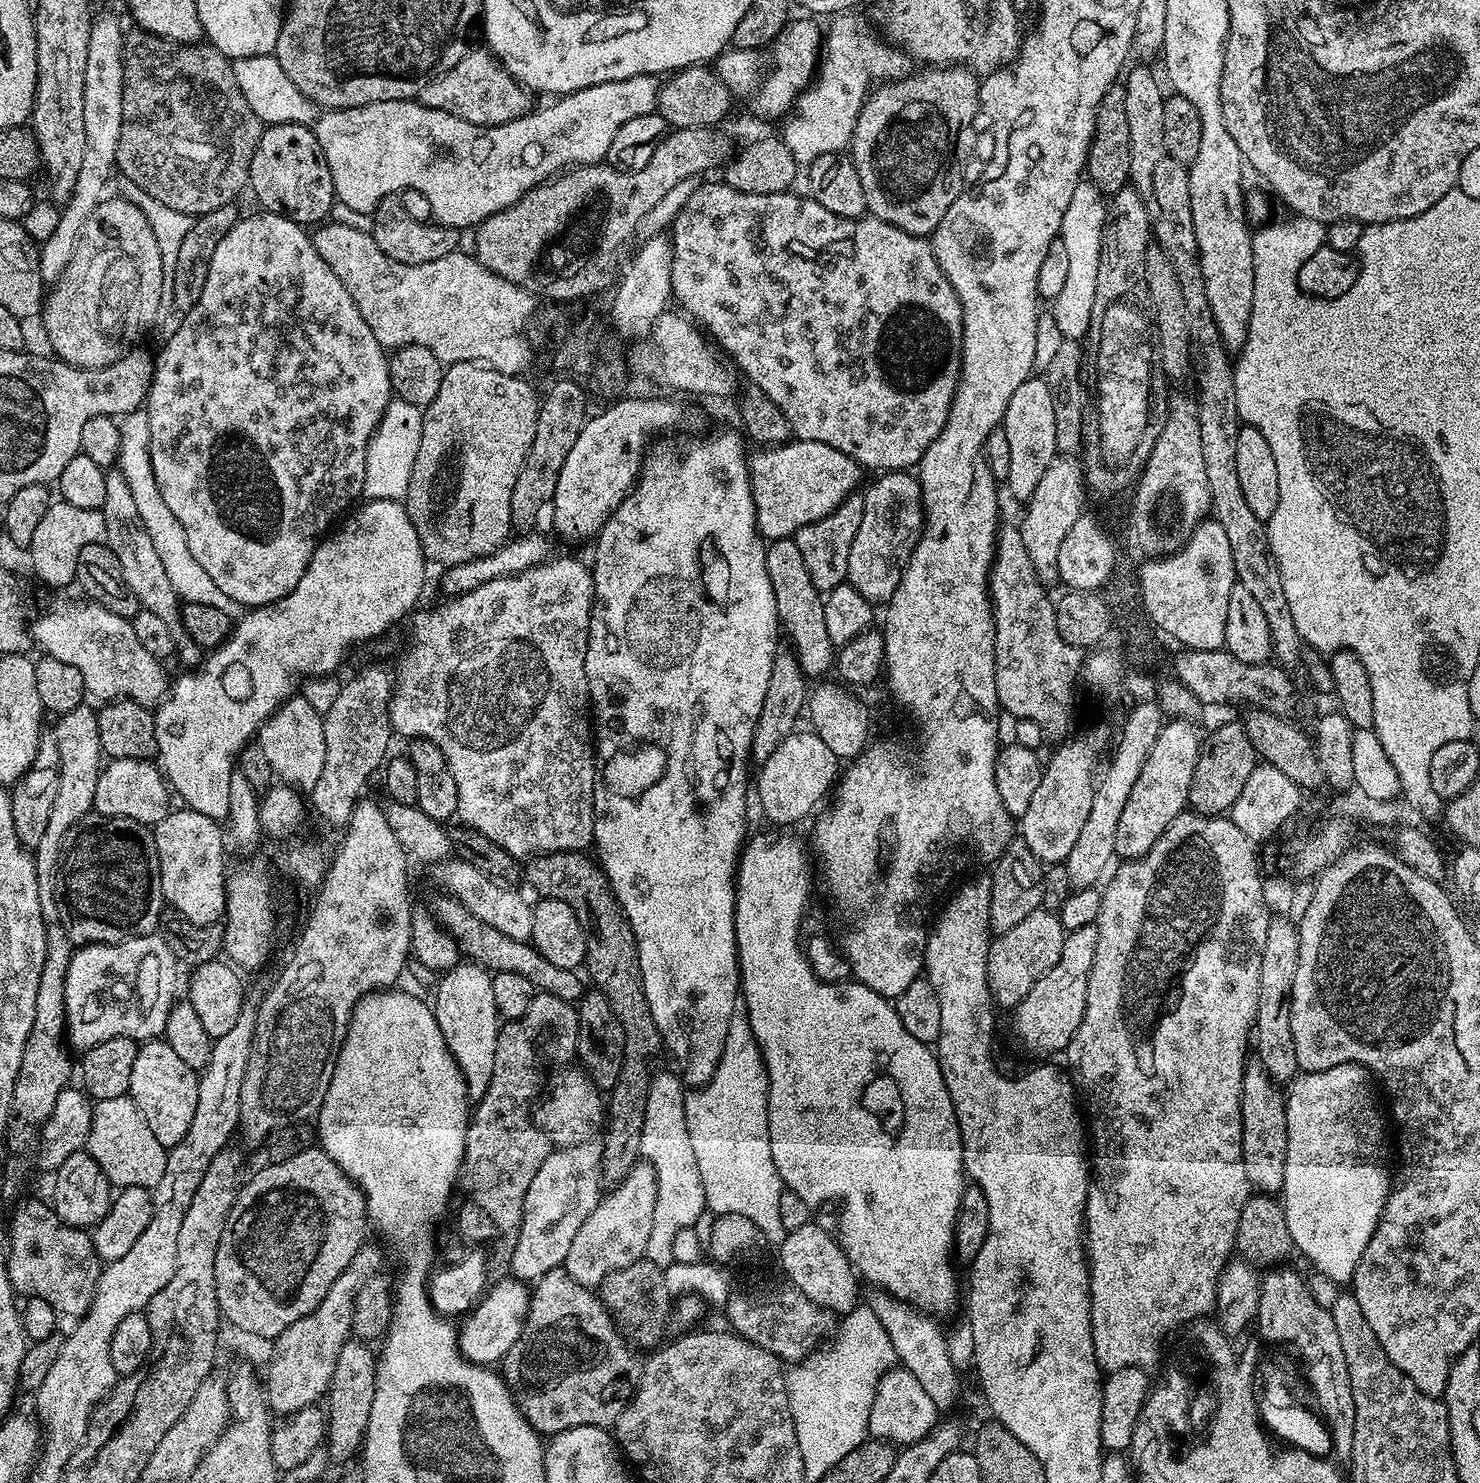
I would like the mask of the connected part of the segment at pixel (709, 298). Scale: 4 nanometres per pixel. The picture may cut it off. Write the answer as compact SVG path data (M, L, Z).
M725 182L701 183L700 188L690 194L690 202L686 202L670 227L670 278L675 303L680 303L679 307L697 325L706 329L707 335L727 353L730 360L732 355L731 363L741 373L744 371L752 379L749 381L763 390L766 398L770 398L770 402L774 402L778 410L782 410L786 422L790 422L793 433L799 439L826 442L826 446L834 446L834 450L854 458L866 470L880 468L881 473L886 473L915 469L922 454L926 454L930 442L934 442L942 426L946 426L946 418L950 414L952 399L960 381L964 323L958 294L954 294L954 286L950 286L946 274L942 274L932 253L931 243L925 237L906 234L906 230L890 222L882 222L871 214L865 214L858 220L830 214L830 210L826 210L826 206L818 206L811 195L795 196L794 193L795 191L789 190L778 194L750 194L732 189Z

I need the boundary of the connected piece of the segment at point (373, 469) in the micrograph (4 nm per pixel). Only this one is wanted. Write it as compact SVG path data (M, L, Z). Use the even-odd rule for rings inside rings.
M393 398L388 403L388 408L380 419L376 433L370 438L370 446L366 452L366 478L364 479L363 495L368 500L403 501L407 497L410 474L414 470L414 458L418 458L418 442L422 442L423 421L424 413L418 406L399 398ZM388 468L404 469L397 476L392 476L392 472Z

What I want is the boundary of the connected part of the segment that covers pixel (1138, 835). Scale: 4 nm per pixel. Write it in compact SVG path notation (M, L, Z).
M1172 718L1158 734L1158 742L1154 742L1146 766L1142 766L1142 774L1138 774L1138 782L1134 782L1130 798L1126 798L1122 818L1118 818L1118 831L1114 837L1117 857L1144 856L1154 842L1158 842L1166 826L1189 807L1190 778L1194 778L1194 766L1198 766L1202 747L1202 736L1196 733L1192 724L1195 723L1188 718Z

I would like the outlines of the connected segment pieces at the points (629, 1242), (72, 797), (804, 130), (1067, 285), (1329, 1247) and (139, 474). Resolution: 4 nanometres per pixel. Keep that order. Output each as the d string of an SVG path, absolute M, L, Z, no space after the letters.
M637 1162L620 1179L619 1184L609 1187L601 1195L598 1206L594 1206L590 1218L586 1218L578 1234L574 1234L574 1242L570 1242L570 1254L566 1254L562 1265L570 1278L596 1290L614 1270L630 1266L635 1260L645 1259L657 1195L658 1178L647 1162Z
M91 703L79 704L74 710L62 714L55 721L54 735L58 742L58 756L60 758L60 781L58 782L58 795L54 797L54 811L50 814L46 831L42 833L42 842L34 850L36 862L36 877L38 878L38 902L42 906L42 918L48 925L48 941L46 942L46 962L42 966L42 982L38 982L38 1006L34 1010L34 1026L30 1030L30 1038L26 1042L26 1050L22 1054L22 1066L18 1070L16 1085L12 1091L12 1115L8 1121L8 1161L4 1164L4 1192L8 1196L19 1197L24 1187L28 1184L28 1175L34 1169L30 1157L35 1153L38 1144L38 1135L41 1125L52 1114L58 1094L69 1087L68 1080L74 1076L74 1060L68 1057L69 1049L66 1047L66 1021L64 1019L64 987L66 986L66 970L70 966L70 958L74 945L69 940L66 930L60 925L58 902L56 901L56 870L60 867L60 851L62 842L69 830L82 818L86 818L94 809L94 790L98 787L98 778L102 767L102 749L100 735L98 734L97 709L91 708Z
M837 15L831 21L833 24L826 28L826 39L823 41L822 59L819 61L818 71L808 87L800 93L794 114L789 115L783 121L785 124L782 139L790 150L790 154L794 154L797 165L812 164L814 158L818 158L822 154L844 152L851 145L856 119L862 106L868 101L869 92L887 81L900 80L903 76L909 75L909 57L889 43L887 39L881 38L879 35L876 37L872 33L870 25L863 24L862 21L855 20L852 16L854 15Z
M1084 178L1078 186L1074 186L1074 195L1070 198L1070 206L1066 206L1066 214L1062 214L1062 226L1058 239L1066 246L1066 255L1070 258L1070 266L1066 269L1066 282L1062 285L1062 294L1051 301L1052 320L1056 323L1059 334L1066 340L1083 341L1088 334L1090 314L1094 314L1094 290L1098 288L1098 280L1082 280L1082 254L1100 254L1104 237L1104 217L1106 200L1099 188L1091 180Z
M1360 1064L1297 1075L1286 1092L1286 1182L1282 1203L1295 1251L1336 1284L1347 1285L1388 1201L1390 1172L1384 1161L1384 1120L1372 1093L1373 1077Z
M147 411L130 412L119 421L119 425L118 469L125 476L126 483L134 494L135 505L138 506L142 521L146 524L146 530L150 532L151 541L154 542L154 547L162 558L163 569L166 570L171 585L174 586L181 601L209 601L214 594L210 574L206 574L206 570L198 566L194 554L190 554L190 545L186 543L186 530L182 530L182 522L178 522L170 506L166 506L166 501L162 498L162 490L158 488L158 482L154 480L154 466L150 458L150 418Z

